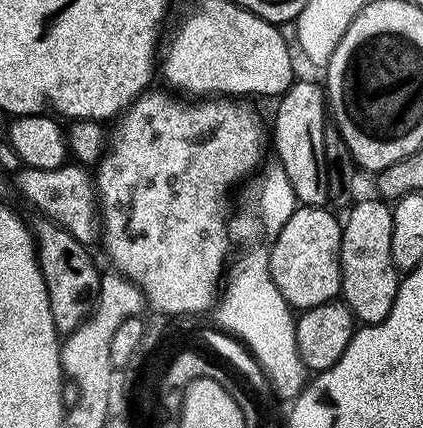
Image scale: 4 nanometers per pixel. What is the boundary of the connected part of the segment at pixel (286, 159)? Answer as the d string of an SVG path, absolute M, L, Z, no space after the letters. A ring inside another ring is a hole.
M296 79L282 96L275 108L275 152L279 155L278 167L285 170L289 186L293 186L296 201L303 206L323 206L328 203L326 192L326 160L322 150L322 130L325 125L325 92L311 80Z

